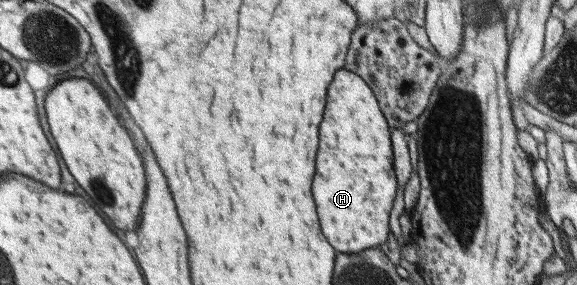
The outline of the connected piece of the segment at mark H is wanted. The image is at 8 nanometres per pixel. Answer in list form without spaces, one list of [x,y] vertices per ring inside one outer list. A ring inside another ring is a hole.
[[[339,68],[327,89],[327,117],[319,125],[319,157],[315,157],[315,205],[319,205],[319,225],[327,233],[327,241],[339,253],[357,253],[361,249],[377,247],[387,239],[387,215],[395,195],[395,175],[391,167],[389,129],[381,115],[381,107],[369,84],[351,70]]]

